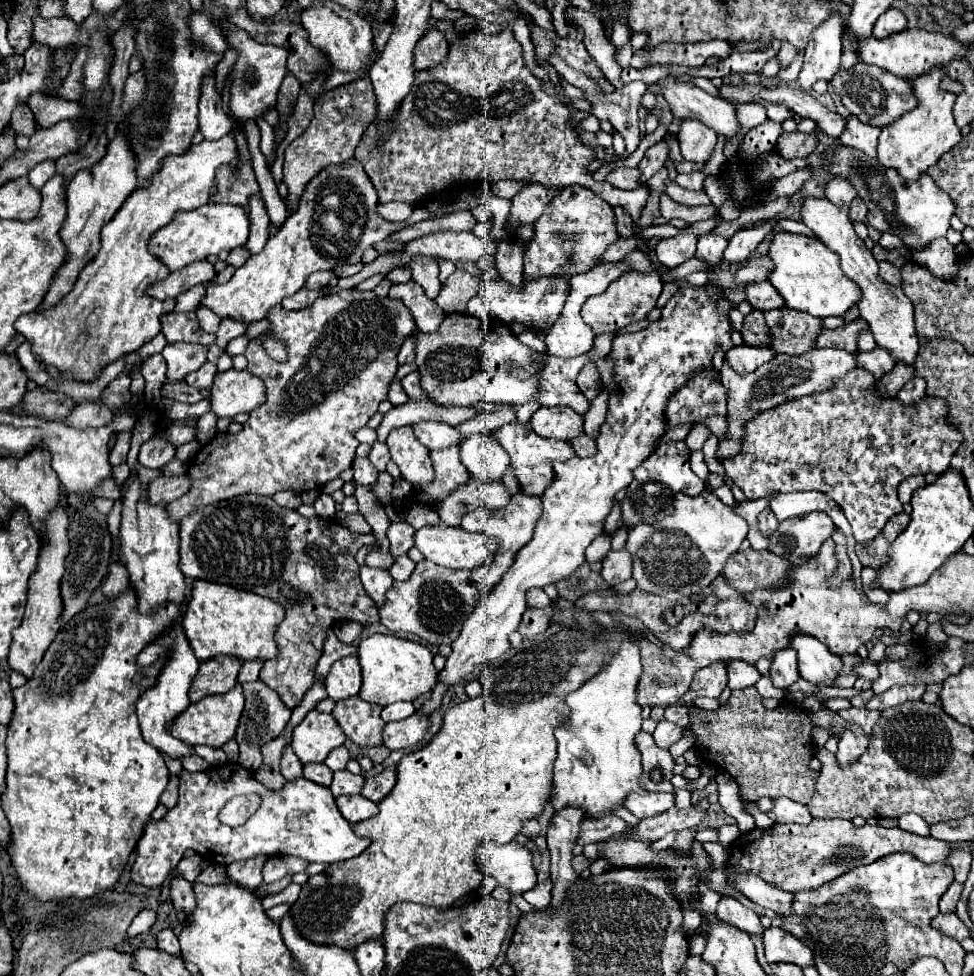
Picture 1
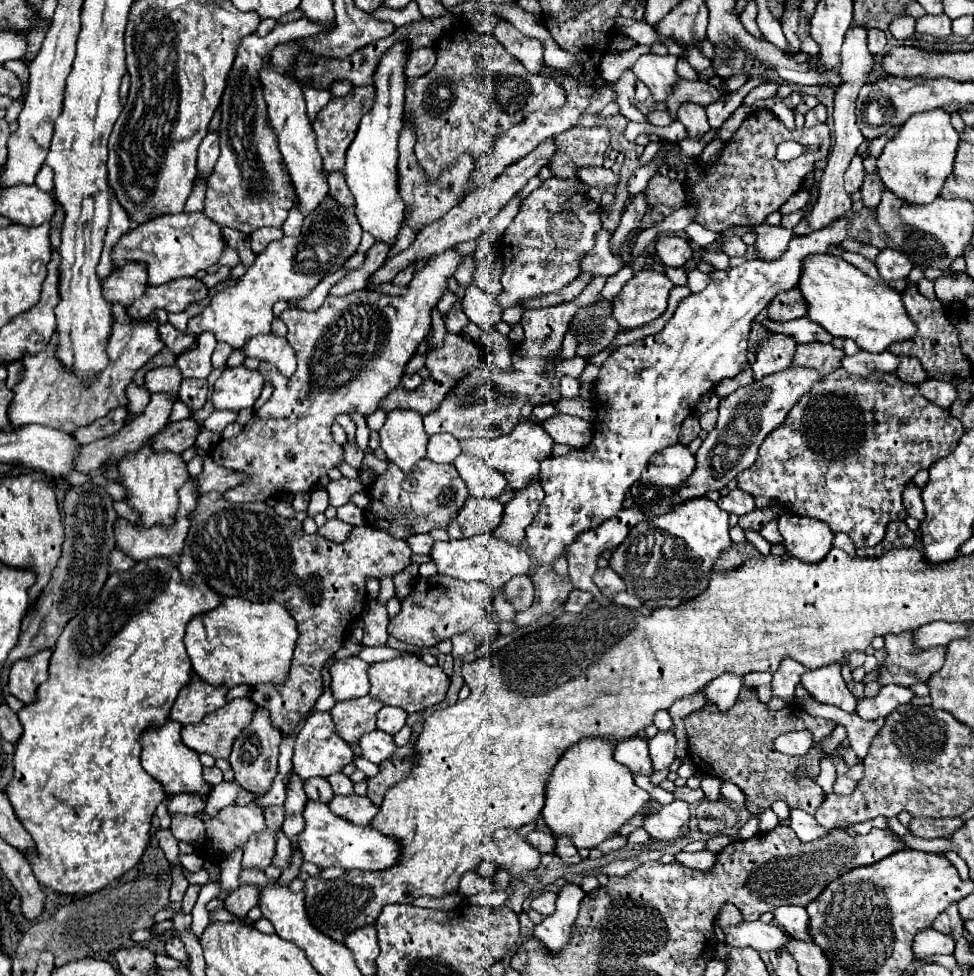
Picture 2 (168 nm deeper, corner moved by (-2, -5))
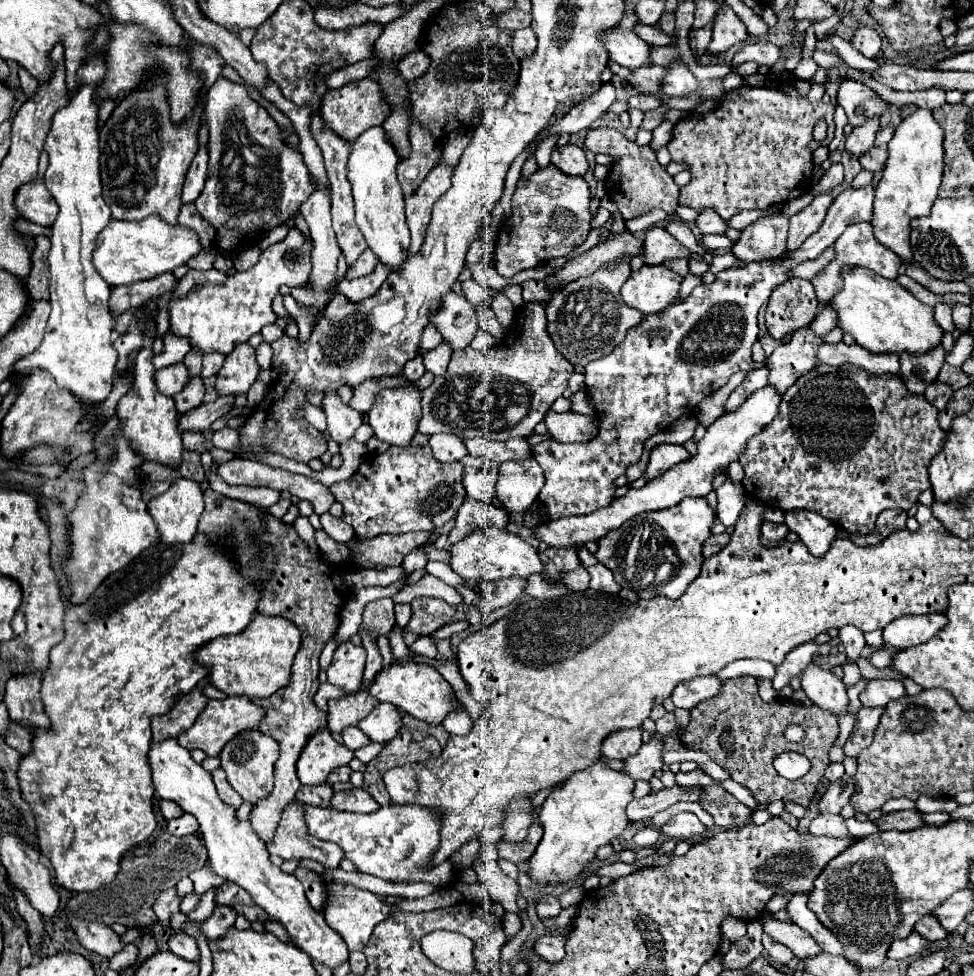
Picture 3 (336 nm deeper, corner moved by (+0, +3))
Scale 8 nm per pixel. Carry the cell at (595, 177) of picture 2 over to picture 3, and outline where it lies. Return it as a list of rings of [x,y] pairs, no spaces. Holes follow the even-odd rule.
[[[566,144],[562,148],[554,148],[550,162],[554,166],[558,166],[562,172],[572,174],[572,176],[582,176],[588,170],[588,162],[586,162],[586,154],[582,148],[574,146],[574,144]]]

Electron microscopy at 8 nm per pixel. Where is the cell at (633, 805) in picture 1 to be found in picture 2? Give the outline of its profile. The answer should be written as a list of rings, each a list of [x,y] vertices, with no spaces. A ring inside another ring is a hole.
[[[674,800],[668,806],[662,806],[656,812],[648,812],[642,818],[642,828],[658,840],[678,840],[680,834],[680,826],[688,824],[690,818],[690,810],[686,802]]]

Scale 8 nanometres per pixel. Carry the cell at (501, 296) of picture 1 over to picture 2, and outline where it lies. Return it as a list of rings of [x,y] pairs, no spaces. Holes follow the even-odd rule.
[[[548,178],[542,182],[540,188],[536,188],[528,198],[522,200],[520,210],[508,230],[502,236],[502,256],[504,256],[504,274],[502,274],[502,292],[496,296],[502,310],[506,308],[518,308],[524,300],[542,296],[542,294],[554,294],[564,290],[570,282],[574,282],[580,276],[580,262],[584,256],[590,254],[590,250],[596,244],[596,232],[602,230],[602,222],[598,216],[598,204],[584,204],[584,208],[572,208],[568,204],[570,196],[578,192],[578,180],[554,180]]]

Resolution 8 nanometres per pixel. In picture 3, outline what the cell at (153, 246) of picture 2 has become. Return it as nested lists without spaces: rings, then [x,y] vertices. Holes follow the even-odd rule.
[[[150,216],[150,220],[140,222],[110,220],[96,238],[92,264],[110,286],[122,286],[172,272],[174,268],[186,264],[200,250],[202,246],[198,244],[198,236],[194,236],[194,232],[186,232],[186,228],[182,228],[180,224],[170,228],[170,224],[162,224],[158,216]]]

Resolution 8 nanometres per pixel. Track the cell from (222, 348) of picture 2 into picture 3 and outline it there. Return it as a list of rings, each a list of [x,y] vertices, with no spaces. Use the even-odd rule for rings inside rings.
[[[210,352],[204,356],[204,364],[202,364],[202,372],[200,372],[200,378],[208,378],[208,376],[216,376],[220,366],[222,366],[222,360],[224,356],[222,354],[216,354],[216,352]]]

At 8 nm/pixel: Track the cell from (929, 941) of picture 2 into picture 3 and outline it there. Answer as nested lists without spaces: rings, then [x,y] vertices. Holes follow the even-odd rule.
[[[912,932],[904,940],[894,940],[890,944],[886,956],[894,958],[894,960],[904,960],[904,958],[910,958],[910,956],[916,956],[916,954],[924,954],[926,948],[928,948],[928,942],[922,940],[922,936],[916,936],[916,932]]]

